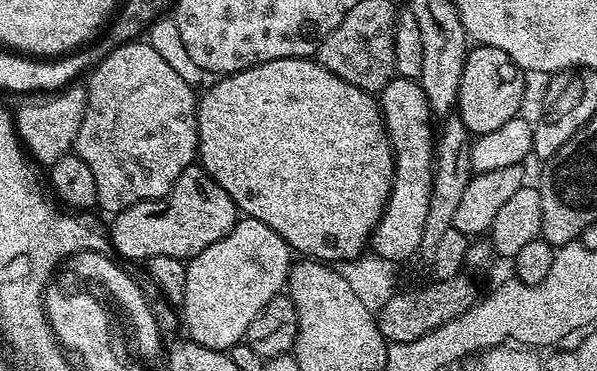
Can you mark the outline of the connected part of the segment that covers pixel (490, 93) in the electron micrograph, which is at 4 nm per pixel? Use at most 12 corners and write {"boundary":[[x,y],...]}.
{"boundary":[[470,47],[455,107],[474,137],[518,116],[526,73]]}

